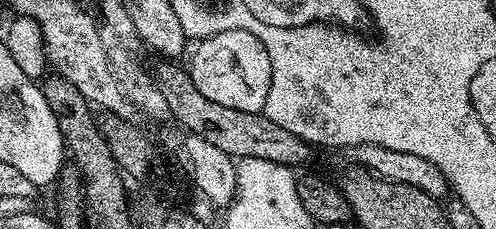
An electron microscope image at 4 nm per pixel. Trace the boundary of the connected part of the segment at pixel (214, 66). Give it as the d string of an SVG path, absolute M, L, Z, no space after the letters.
M245 30L218 32L198 42L187 70L201 95L234 110L260 113L272 86L272 63L265 45Z

